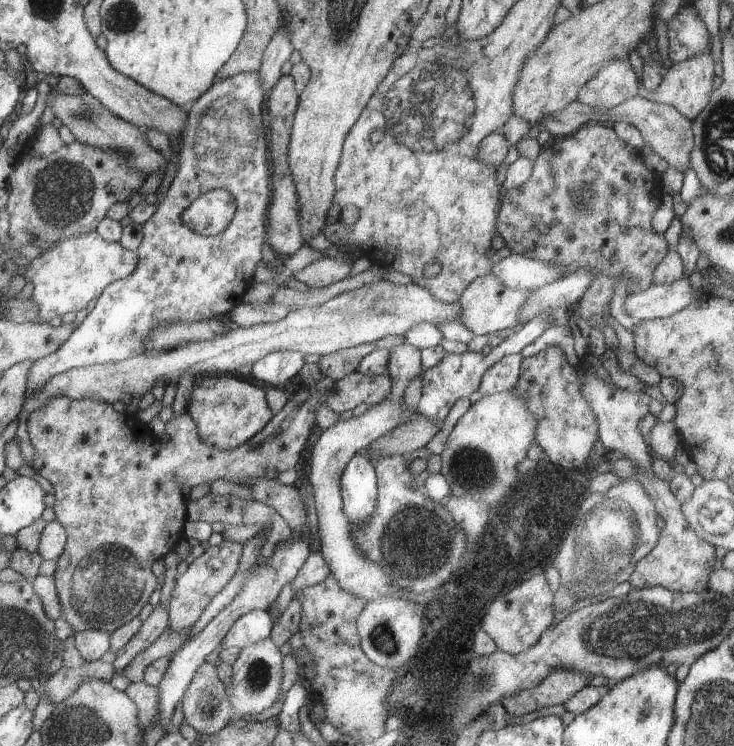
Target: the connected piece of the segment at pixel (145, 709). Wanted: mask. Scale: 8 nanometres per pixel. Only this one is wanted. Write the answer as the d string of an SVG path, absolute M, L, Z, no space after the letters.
M142 681L139 683L130 683L125 693L129 695L138 706L139 722L143 730L151 729L159 718L160 690Z

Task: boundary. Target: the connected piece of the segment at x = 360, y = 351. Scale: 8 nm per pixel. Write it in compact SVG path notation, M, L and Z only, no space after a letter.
M364 343L340 349L336 353L323 355L318 366L324 377L330 377L337 381L358 370L363 358L376 348L378 347L374 343Z

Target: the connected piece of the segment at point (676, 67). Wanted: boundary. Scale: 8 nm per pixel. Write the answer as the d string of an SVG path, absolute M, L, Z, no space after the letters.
M632 50L628 56L628 60L640 80L638 86L638 95L642 98L652 100L652 102L663 103L664 105L676 108L685 118L690 121L694 120L698 114L703 113L707 106L710 104L712 94L714 93L714 74L716 74L716 64L714 58L710 56L712 52L700 52L694 54L692 57L686 58L684 62L673 63L668 69L666 76L663 76L661 86L656 90L646 90L642 84L642 68L644 68L644 60L640 57L637 50Z

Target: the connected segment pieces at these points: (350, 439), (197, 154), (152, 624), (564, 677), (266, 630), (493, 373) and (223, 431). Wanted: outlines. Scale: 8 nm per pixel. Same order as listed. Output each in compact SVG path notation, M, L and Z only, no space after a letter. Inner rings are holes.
M386 400L372 405L360 417L339 420L334 427L325 430L316 440L310 456L310 474L308 482L314 490L314 502L318 516L318 534L320 537L320 554L325 558L330 572L336 577L345 591L366 602L386 597L400 598L395 594L399 586L384 572L383 566L367 557L356 544L353 528L346 512L343 510L342 474L356 453L363 452L368 445L378 440L389 430L395 429L403 420L403 402L388 403Z
M240 72L222 82L217 82L202 94L188 110L188 121L182 132L178 172L168 192L156 208L155 214L142 228L142 244L137 250L139 267L130 276L112 282L100 294L92 312L87 314L68 340L52 354L32 363L28 373L26 397L34 397L52 377L64 371L121 361L146 352L144 339L160 323L165 325L194 321L209 321L221 315L228 315L237 305L243 303L244 292L252 282L252 274L262 260L264 234L266 234L266 210L270 208L270 170L266 164L266 136L262 128L263 80L258 72ZM208 190L228 190L236 200L235 217L231 225L218 236L200 236L183 222L183 214L192 202Z
M159 603L154 606L153 612L141 624L135 637L116 653L118 657L113 663L113 667L117 670L117 674L120 674L121 670L131 660L134 660L143 650L146 650L168 628L169 614L167 608Z
M552 670L540 684L520 690L514 696L504 696L502 705L508 714L514 716L530 715L547 706L564 705L574 696L583 690L590 681L592 674L576 674L572 670Z
M255 610L242 615L235 620L234 626L221 642L222 650L228 647L242 650L244 647L268 639L273 623L274 620L268 611Z
M520 352L498 360L482 377L478 392L486 396L515 389L522 371L522 360Z
M234 375L196 377L187 413L197 422L200 438L218 449L233 449L251 440L274 416L264 396L264 388Z

